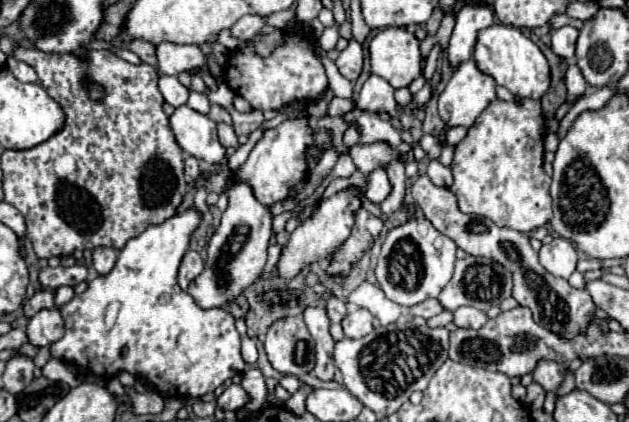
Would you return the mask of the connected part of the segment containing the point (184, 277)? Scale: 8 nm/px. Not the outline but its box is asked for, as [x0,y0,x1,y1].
[178,251,204,291]

